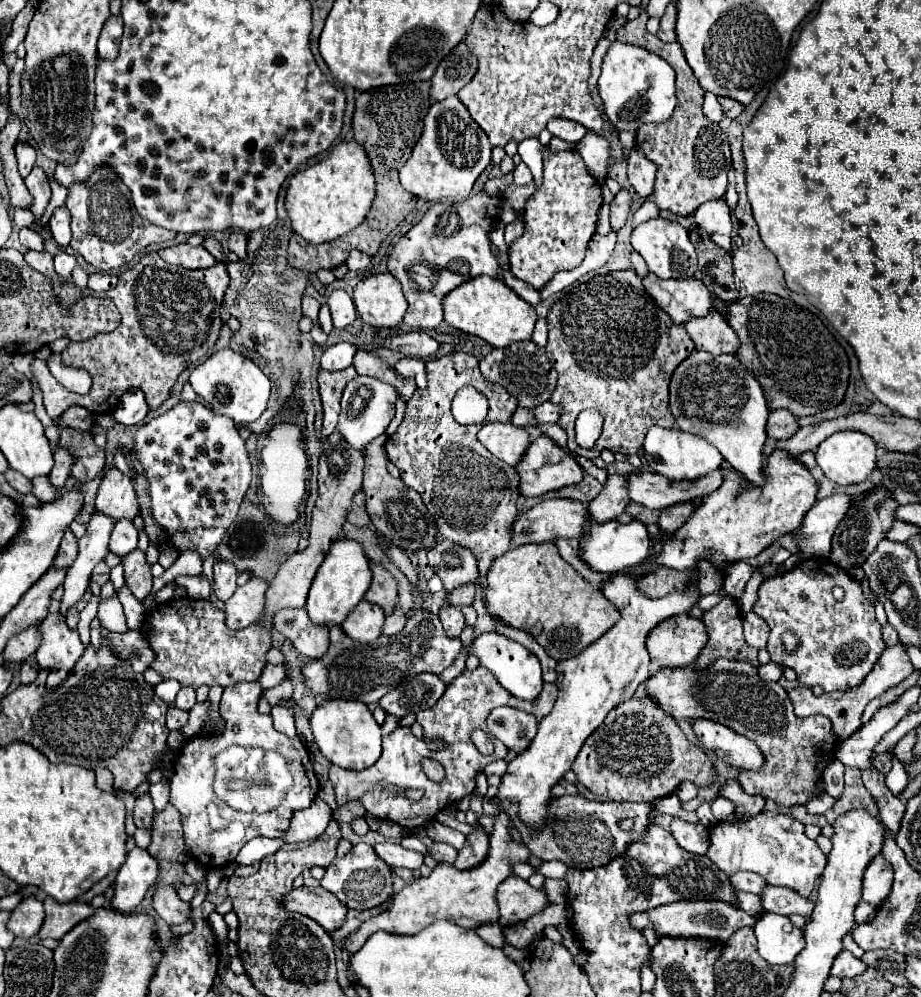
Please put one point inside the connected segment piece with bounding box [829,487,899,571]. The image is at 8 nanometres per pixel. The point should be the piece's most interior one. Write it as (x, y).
(871, 515)

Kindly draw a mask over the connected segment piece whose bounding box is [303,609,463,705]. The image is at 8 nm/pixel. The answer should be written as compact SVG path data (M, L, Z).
M417 611L407 619L407 625L397 635L383 635L375 643L363 645L355 639L347 637L341 627L331 627L329 635L329 651L303 667L303 677L307 689L313 695L331 697L331 699L357 699L365 705L379 701L385 693L389 693L389 685L397 685L409 675L417 675L423 671L443 673L455 657L461 653L461 639L451 639L443 633L443 625L439 617L431 611Z

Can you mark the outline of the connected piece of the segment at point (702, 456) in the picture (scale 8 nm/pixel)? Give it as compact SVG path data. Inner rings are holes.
M659 425L651 427L645 437L645 459L651 471L671 479L671 481L693 481L703 477L703 473L711 473L721 467L721 453L703 437L695 437L691 433L683 433L681 429L663 429Z

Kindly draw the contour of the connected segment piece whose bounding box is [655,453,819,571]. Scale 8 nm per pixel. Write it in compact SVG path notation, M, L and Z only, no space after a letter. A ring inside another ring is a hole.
M771 453L765 469L767 469L767 477L763 477L765 479L763 485L755 485L747 477L743 477L737 469L731 469L731 477L725 477L723 485L715 493L711 493L711 497L707 497L707 501L703 501L693 511L689 521L675 533L675 539L663 545L663 551L655 557L657 563L677 569L677 571L687 571L687 569L693 571L695 561L707 557L721 569L723 561L745 561L749 557L755 557L767 545L771 545L777 537L795 531L801 525L803 515L811 509L811 505L815 505L819 483L801 461L791 461L791 457L783 457L783 453ZM739 477L743 477L743 481L747 481L749 485L747 489L743 489L743 495L735 497L735 489L739 489Z

